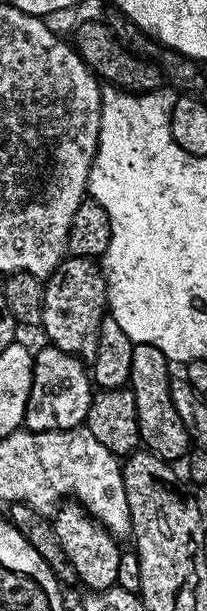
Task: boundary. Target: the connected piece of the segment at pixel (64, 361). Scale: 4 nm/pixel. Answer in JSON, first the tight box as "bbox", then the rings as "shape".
{"bbox":[23,343,94,433],"shape":[[[48,343],[45,346],[45,349],[37,348],[32,359],[30,399],[26,403],[23,428],[33,433],[61,433],[63,429],[75,429],[83,426],[88,419],[94,392],[94,382],[89,370],[80,358],[62,351],[57,345]]]}

